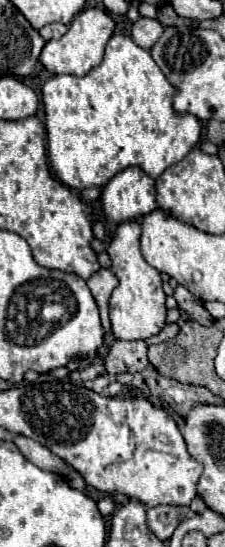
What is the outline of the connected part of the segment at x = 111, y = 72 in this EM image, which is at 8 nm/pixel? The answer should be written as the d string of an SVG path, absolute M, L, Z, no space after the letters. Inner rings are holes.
M113 35L105 47L105 57L103 57L103 63L99 67L95 67L93 71L89 71L87 75L83 77L77 77L77 75L53 75L47 79L47 83L43 85L43 105L45 105L45 127L47 127L47 139L49 139L49 161L51 161L51 167L55 171L55 175L71 189L87 189L87 187L93 187L93 185L107 185L107 181L111 177L115 177L119 171L131 167L131 165L137 165L141 167L143 171L147 171L151 177L159 177L167 167L175 165L177 161L181 161L199 141L199 135L201 135L201 121L199 117L191 115L191 113L177 113L173 109L173 97L177 95L177 89L169 83L169 79L165 77L165 73L159 69L159 65L153 61L151 53L143 47L139 47L129 35Z

